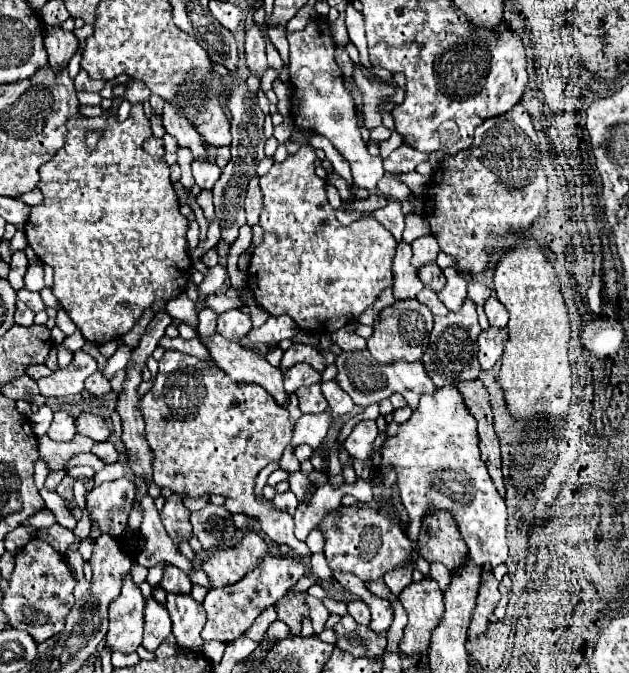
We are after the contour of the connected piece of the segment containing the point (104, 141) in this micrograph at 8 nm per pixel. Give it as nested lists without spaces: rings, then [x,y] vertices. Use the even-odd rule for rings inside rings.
[[[133,104],[131,108],[131,114],[125,122],[119,122],[117,120],[117,114],[103,114],[103,116],[97,116],[97,118],[87,118],[87,116],[73,116],[67,120],[67,138],[65,138],[65,146],[47,162],[41,166],[41,180],[37,184],[37,188],[43,192],[43,204],[39,206],[31,206],[29,210],[29,218],[27,218],[27,224],[25,224],[25,236],[27,236],[27,242],[29,246],[33,248],[35,256],[41,258],[43,264],[49,264],[55,272],[55,284],[53,284],[53,294],[57,296],[59,304],[67,310],[69,318],[75,322],[75,326],[83,332],[83,336],[93,342],[93,344],[105,344],[109,340],[117,340],[121,338],[123,334],[127,334],[133,324],[141,318],[143,310],[153,306],[155,300],[171,300],[175,296],[179,296],[187,282],[189,282],[189,274],[191,274],[191,258],[189,258],[189,250],[187,250],[187,242],[185,242],[185,232],[189,228],[189,222],[187,218],[179,212],[179,198],[175,194],[175,188],[169,180],[169,166],[163,158],[157,158],[157,156],[149,156],[145,150],[143,150],[143,142],[147,138],[153,136],[153,130],[149,126],[149,120],[143,112],[143,104]],[[85,132],[101,132],[101,140],[97,144],[97,148],[89,148],[85,144]]]

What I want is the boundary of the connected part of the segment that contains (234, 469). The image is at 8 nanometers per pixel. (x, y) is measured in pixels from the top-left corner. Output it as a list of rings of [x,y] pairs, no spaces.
[[[167,350],[159,362],[159,374],[151,392],[141,398],[141,410],[145,416],[147,442],[155,454],[153,478],[157,486],[167,486],[179,496],[221,494],[227,498],[223,504],[231,514],[245,514],[261,522],[261,530],[277,544],[287,544],[301,558],[311,558],[305,542],[293,536],[293,518],[277,510],[271,500],[255,500],[255,478],[269,464],[281,458],[287,442],[291,440],[291,424],[287,408],[281,408],[265,388],[259,384],[237,384],[217,368],[211,360],[199,360],[189,354]]]

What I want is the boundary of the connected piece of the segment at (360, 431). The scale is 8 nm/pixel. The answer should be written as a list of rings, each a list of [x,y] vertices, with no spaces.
[[[369,420],[369,422],[359,422],[351,436],[347,438],[345,442],[345,448],[347,452],[353,456],[353,458],[359,458],[359,460],[367,460],[371,450],[373,450],[373,442],[378,435],[378,427],[375,420]]]

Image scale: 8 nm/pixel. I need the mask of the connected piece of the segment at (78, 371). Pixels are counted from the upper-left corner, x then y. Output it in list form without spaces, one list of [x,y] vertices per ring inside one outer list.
[[[82,349],[77,350],[71,364],[67,368],[57,370],[49,378],[40,378],[37,381],[40,394],[45,396],[45,398],[49,398],[49,396],[73,396],[73,394],[79,394],[83,390],[83,382],[85,382],[87,376],[91,376],[95,370],[97,370],[97,360]]]

